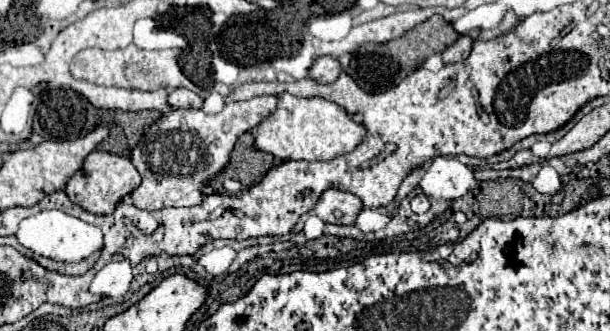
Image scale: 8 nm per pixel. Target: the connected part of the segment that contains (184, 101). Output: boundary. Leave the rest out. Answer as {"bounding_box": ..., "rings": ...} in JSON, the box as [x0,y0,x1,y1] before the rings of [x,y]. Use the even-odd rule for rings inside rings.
{"bounding_box":[168,89,202,109],"rings":[[[174,89],[168,95],[168,105],[172,105],[174,109],[200,109],[202,99],[188,89]]]}

